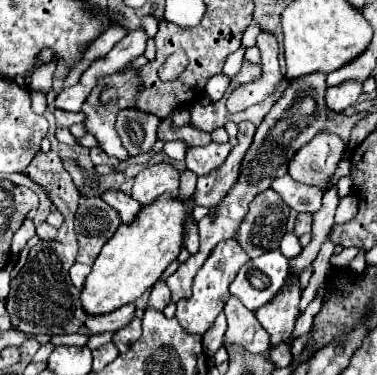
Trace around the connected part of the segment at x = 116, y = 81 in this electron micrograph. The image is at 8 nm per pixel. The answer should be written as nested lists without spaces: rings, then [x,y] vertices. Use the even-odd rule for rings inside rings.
[[[120,70],[120,72],[112,74],[112,76],[100,78],[98,84],[96,84],[96,88],[92,90],[92,94],[88,96],[88,100],[86,100],[84,108],[82,108],[82,112],[86,114],[86,122],[84,122],[84,124],[86,124],[88,132],[98,138],[100,148],[102,148],[104,152],[108,152],[110,156],[120,158],[120,162],[126,162],[126,160],[130,158],[130,154],[128,154],[128,150],[122,146],[122,142],[120,142],[120,138],[118,138],[118,134],[116,134],[114,120],[116,120],[118,110],[122,110],[122,108],[132,108],[132,106],[134,106],[138,88],[140,88],[140,80],[136,80],[136,70],[128,70],[128,72]]]

